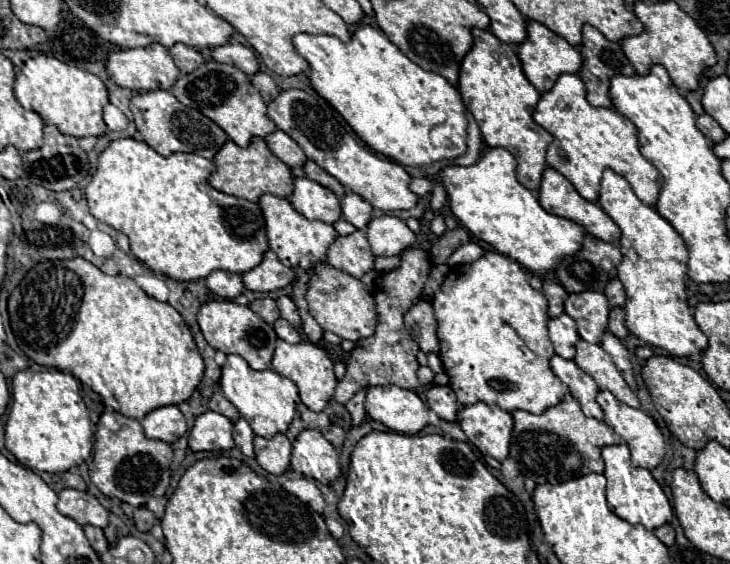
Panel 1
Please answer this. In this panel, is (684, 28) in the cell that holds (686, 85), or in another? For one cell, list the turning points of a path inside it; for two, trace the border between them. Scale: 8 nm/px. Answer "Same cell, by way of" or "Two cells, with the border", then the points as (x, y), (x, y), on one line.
Same cell, by way of (695, 66)

